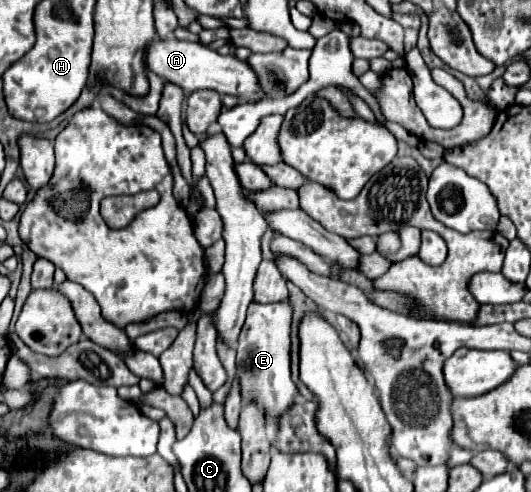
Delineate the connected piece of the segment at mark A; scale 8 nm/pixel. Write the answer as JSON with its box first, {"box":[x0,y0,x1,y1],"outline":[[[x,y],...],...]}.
{"box":[146,38,266,102],"outline":[[[156,38],[148,46],[146,64],[160,78],[164,78],[166,82],[178,84],[186,92],[208,88],[208,90],[216,90],[218,94],[236,96],[238,100],[244,100],[244,102],[258,102],[258,100],[262,100],[262,96],[266,96],[266,92],[262,90],[254,70],[248,66],[248,62],[242,62],[242,60],[234,58],[232,54],[220,56],[218,52],[214,52],[206,46],[194,44],[194,42],[188,42],[188,40],[176,40],[176,38],[158,40]]]}

